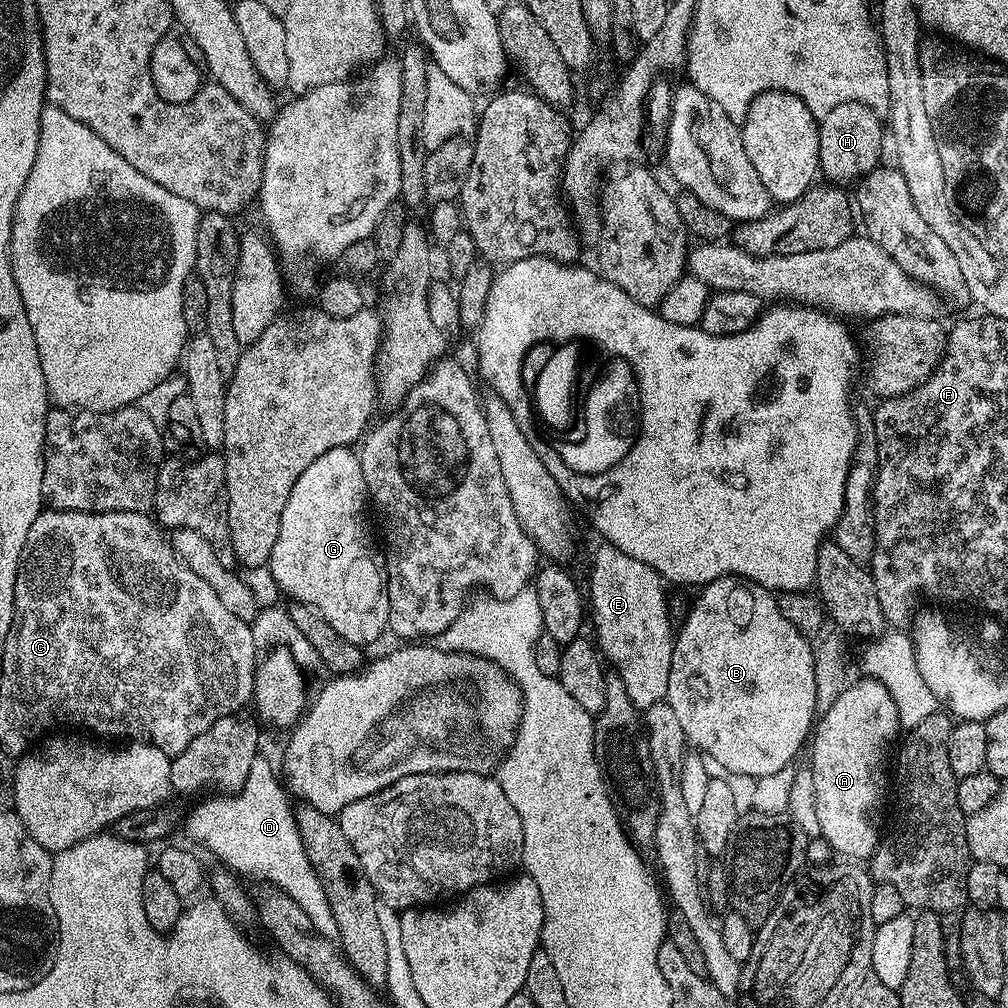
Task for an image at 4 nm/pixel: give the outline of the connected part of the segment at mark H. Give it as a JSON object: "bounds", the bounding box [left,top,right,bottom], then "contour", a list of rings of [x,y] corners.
{"bounds":[818,100,886,186],"contour":[[[855,100],[854,102],[842,102],[842,106],[834,106],[834,110],[830,110],[830,114],[819,121],[818,127],[820,130],[818,168],[821,173],[824,171],[825,181],[836,186],[844,186],[847,185],[847,180],[859,181],[881,163],[880,151],[883,150],[884,144],[886,148],[886,132],[882,127],[881,117],[874,110],[867,108],[863,102]]]}

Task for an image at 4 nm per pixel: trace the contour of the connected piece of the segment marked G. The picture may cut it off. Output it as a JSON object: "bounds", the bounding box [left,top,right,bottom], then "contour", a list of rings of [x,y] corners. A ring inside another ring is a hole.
{"bounds":[270,447,388,646],"contour":[[[351,447],[326,450],[326,454],[322,454],[322,458],[314,458],[314,462],[306,466],[306,471],[300,475],[298,482],[294,482],[294,490],[290,490],[290,502],[286,502],[286,510],[282,510],[282,526],[278,526],[278,542],[274,542],[274,554],[270,561],[272,576],[276,579],[277,586],[286,595],[292,596],[288,598],[298,604],[314,606],[314,610],[318,610],[318,614],[322,614],[322,618],[326,618],[326,622],[330,622],[330,626],[338,630],[342,638],[346,638],[346,642],[354,642],[361,646],[374,643],[388,628],[388,574],[382,563],[381,549],[378,544],[376,549],[376,544],[372,541],[372,532],[368,529],[368,516],[364,513],[364,507],[367,509],[369,504],[368,487],[366,478],[362,478],[359,455]]]}

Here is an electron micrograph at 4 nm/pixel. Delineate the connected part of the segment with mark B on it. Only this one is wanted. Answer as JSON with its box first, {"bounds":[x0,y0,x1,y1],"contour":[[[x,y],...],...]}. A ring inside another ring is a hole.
{"bounds":[666,576,818,777],"contour":[[[723,576],[712,580],[699,589],[700,597],[696,605],[688,612],[684,625],[679,625],[674,636],[672,645],[672,661],[670,662],[670,682],[668,683],[668,699],[666,703],[670,710],[678,717],[679,724],[684,731],[684,739],[693,749],[699,750],[713,765],[717,764],[718,769],[732,771],[734,774],[750,775],[754,777],[768,774],[776,774],[783,768],[789,767],[791,761],[800,752],[800,747],[805,747],[810,733],[814,728],[814,721],[818,713],[815,704],[815,651],[813,645],[778,610],[776,596],[753,580],[743,580],[741,576]]]}

